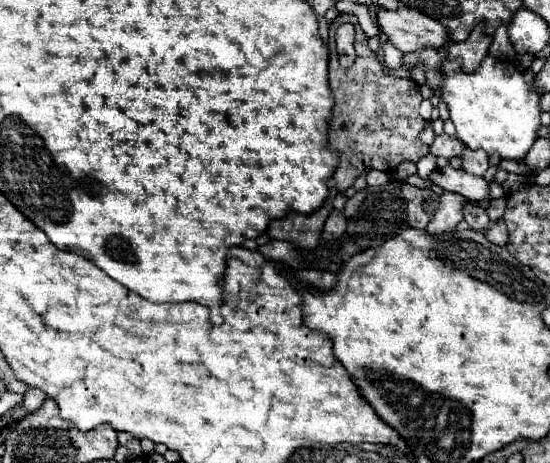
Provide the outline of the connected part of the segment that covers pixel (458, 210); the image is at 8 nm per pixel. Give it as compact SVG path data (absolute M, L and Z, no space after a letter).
M443 192L441 202L439 202L439 210L435 212L431 222L427 224L425 232L431 236L453 232L457 228L457 224L463 220L463 206L465 206L465 198L461 198L461 194Z

